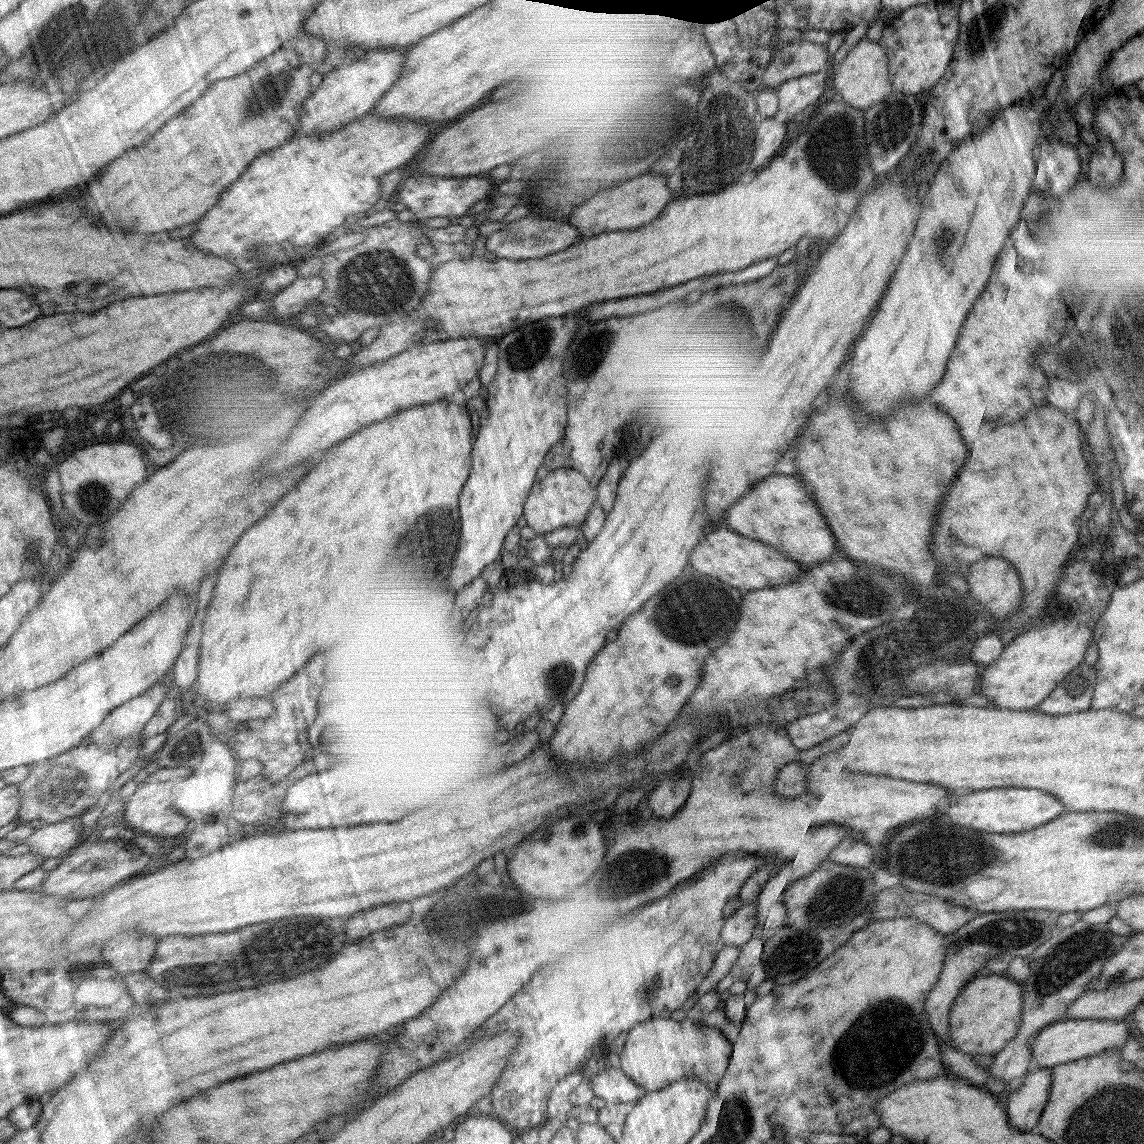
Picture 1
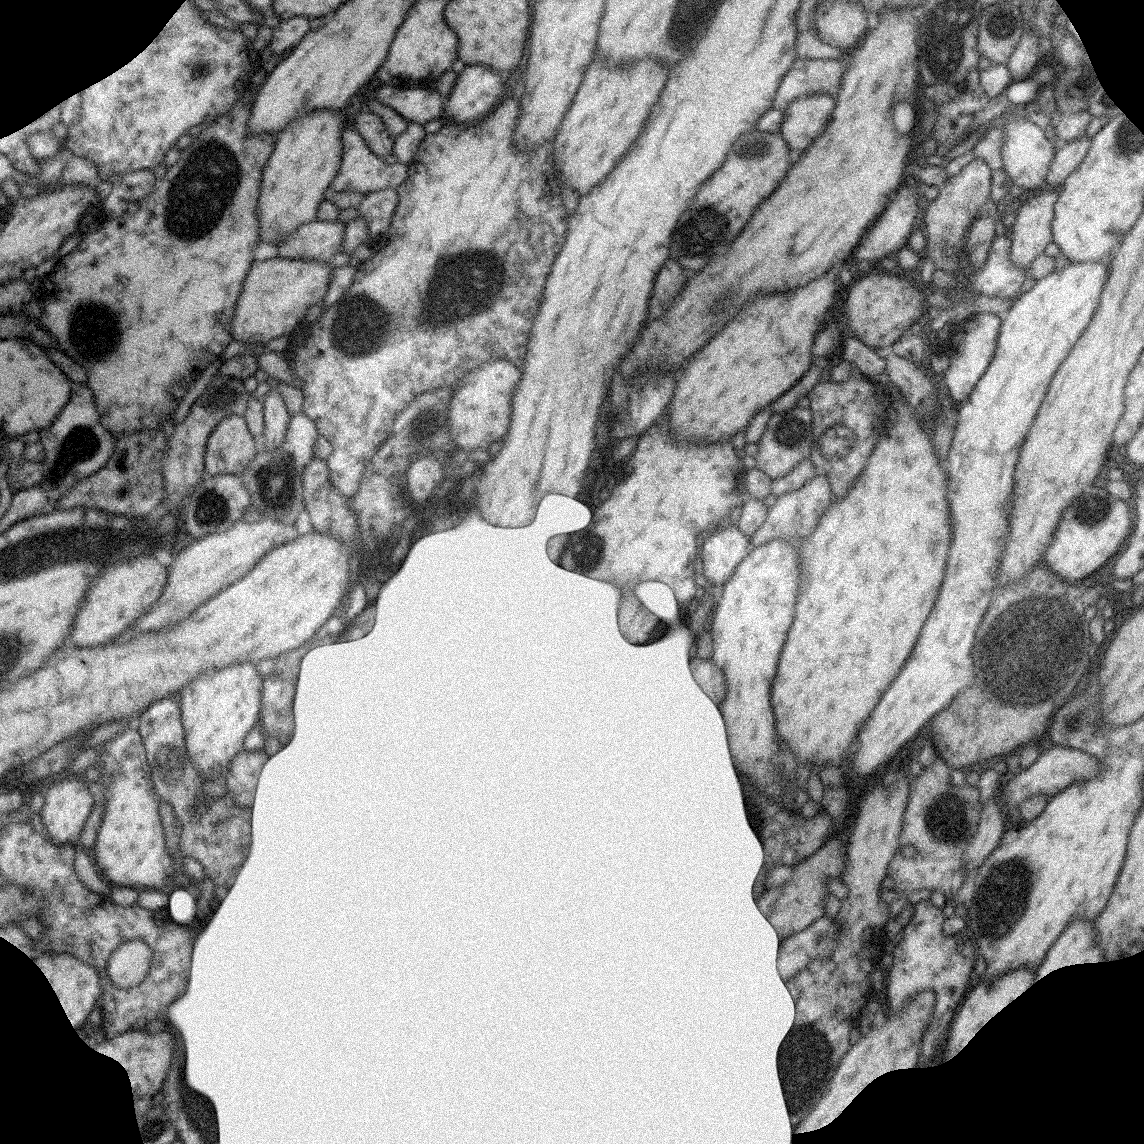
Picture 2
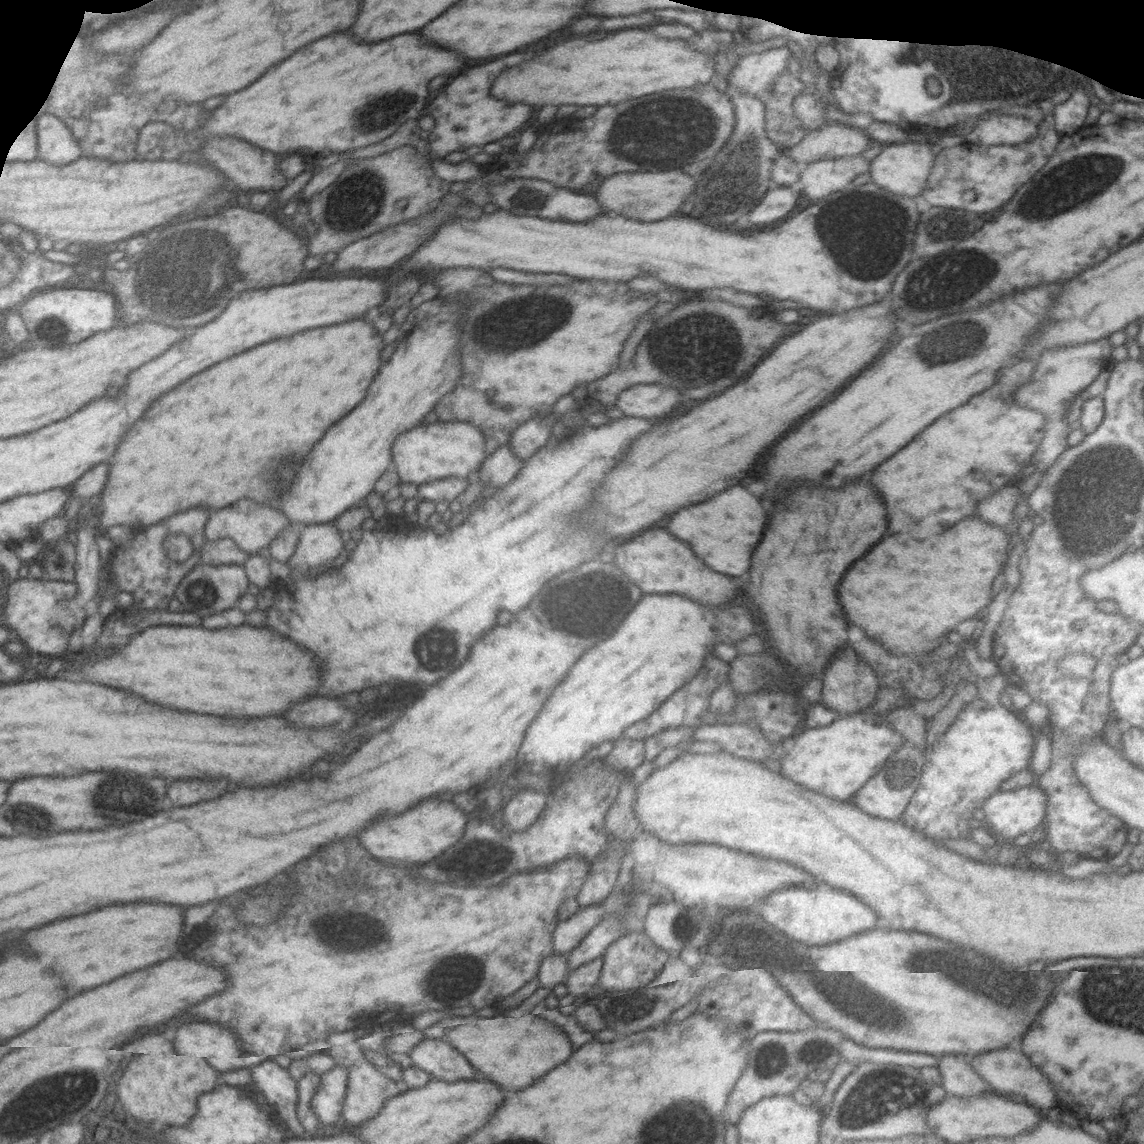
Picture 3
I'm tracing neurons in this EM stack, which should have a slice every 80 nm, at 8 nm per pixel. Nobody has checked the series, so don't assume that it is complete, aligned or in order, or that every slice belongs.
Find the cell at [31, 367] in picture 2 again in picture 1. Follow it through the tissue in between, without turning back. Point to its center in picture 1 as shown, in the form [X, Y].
[986, 1014]

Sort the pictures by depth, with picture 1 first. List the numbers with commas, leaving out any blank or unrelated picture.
1, 3, 2

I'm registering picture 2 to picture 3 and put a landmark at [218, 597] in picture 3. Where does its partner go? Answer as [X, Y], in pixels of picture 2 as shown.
[775, 437]

